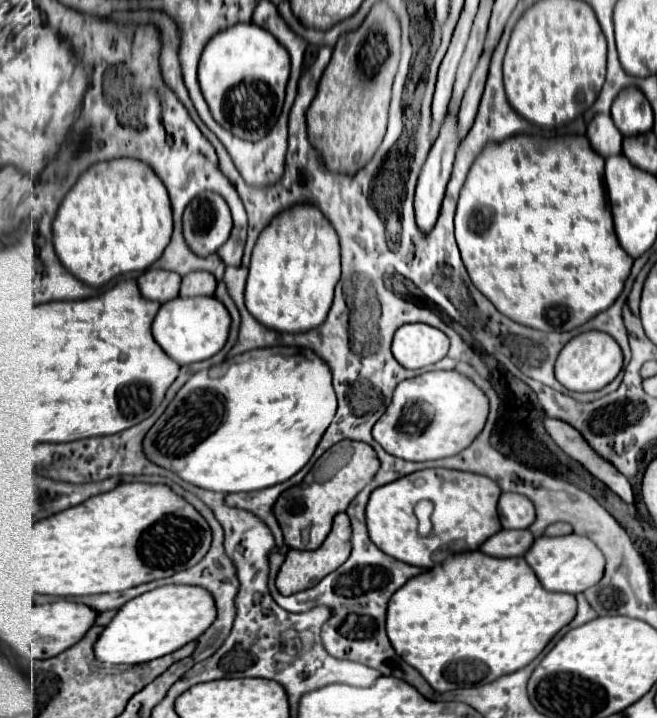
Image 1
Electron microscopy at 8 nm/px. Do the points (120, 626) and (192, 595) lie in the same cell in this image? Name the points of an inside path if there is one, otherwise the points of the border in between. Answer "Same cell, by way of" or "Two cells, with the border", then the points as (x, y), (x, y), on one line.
Same cell, by way of (144, 630), (166, 617)

